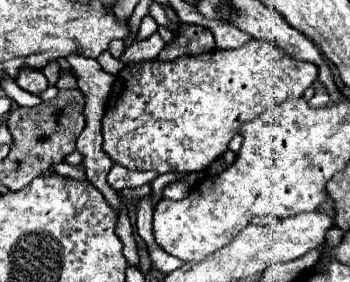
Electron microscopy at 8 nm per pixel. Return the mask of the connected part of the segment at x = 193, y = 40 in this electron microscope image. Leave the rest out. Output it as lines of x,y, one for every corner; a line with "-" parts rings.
180,24
180,34
176,34
176,38
170,44
166,44
156,58
170,62
180,56
198,56
210,50
214,50
214,36
208,28

